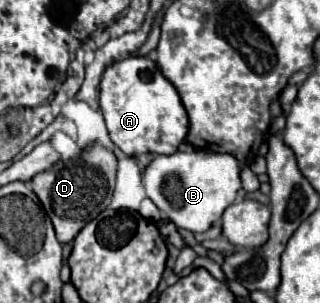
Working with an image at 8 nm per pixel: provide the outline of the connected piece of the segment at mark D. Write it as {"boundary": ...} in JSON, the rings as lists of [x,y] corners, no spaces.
{"boundary":[[[90,144],[82,148],[76,158],[60,160],[30,180],[32,190],[40,198],[46,214],[54,224],[60,244],[72,242],[76,234],[110,204],[116,182],[116,166],[118,156],[112,150],[100,144]]]}

